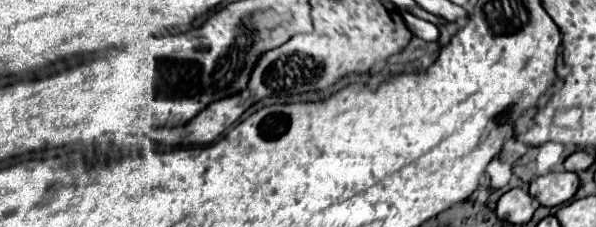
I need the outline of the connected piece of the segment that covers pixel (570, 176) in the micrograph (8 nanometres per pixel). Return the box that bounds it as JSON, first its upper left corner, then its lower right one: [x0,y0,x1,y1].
[530,173,578,207]

